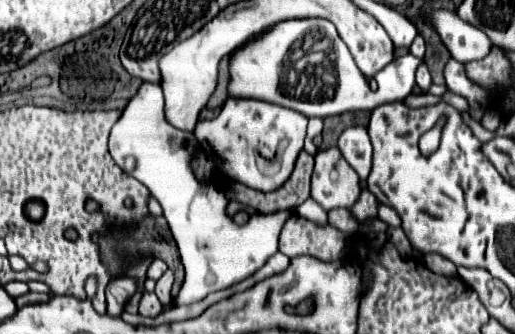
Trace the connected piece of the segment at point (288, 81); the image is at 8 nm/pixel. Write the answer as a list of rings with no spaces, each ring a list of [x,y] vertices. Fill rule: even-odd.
[[[292,19],[292,21],[282,21],[282,23],[274,25],[268,33],[246,43],[242,49],[238,49],[234,53],[234,57],[230,61],[228,95],[276,103],[282,107],[290,107],[306,117],[322,117],[324,119],[324,117],[340,115],[346,111],[372,111],[384,103],[404,101],[404,97],[410,95],[414,89],[414,73],[416,73],[418,65],[420,65],[420,59],[416,59],[410,53],[404,53],[376,73],[376,77],[374,77],[376,85],[368,85],[368,79],[356,69],[348,47],[338,37],[336,27],[330,21],[326,21],[326,19]]]

